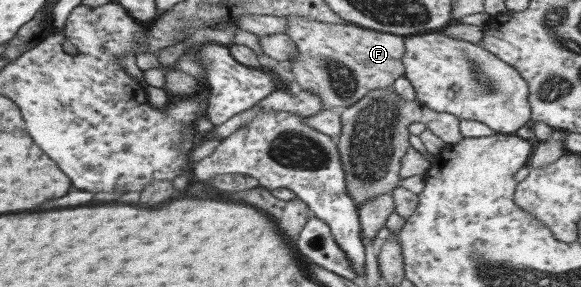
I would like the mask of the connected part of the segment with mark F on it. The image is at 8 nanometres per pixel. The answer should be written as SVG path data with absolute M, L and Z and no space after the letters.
M285 16L287 26L285 35L292 39L297 54L287 61L290 78L295 80L301 89L309 90L321 98L327 107L347 107L375 88L389 88L393 80L404 75L401 56L403 56L403 37L393 34L365 30L354 24L333 24L305 18L305 16Z

